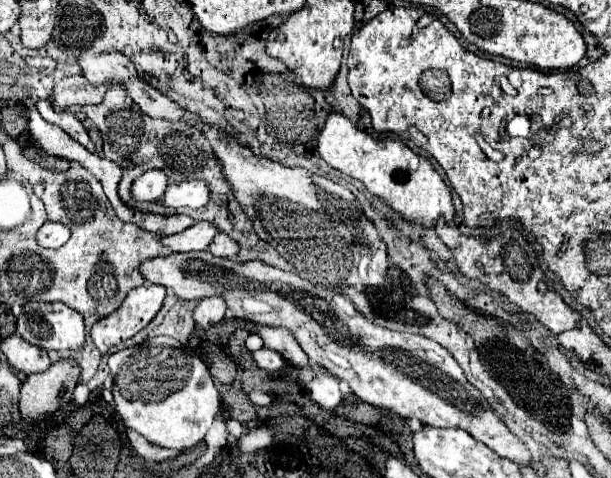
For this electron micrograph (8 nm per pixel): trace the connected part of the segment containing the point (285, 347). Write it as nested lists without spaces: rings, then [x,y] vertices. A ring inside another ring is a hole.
[[[264,325],[264,327],[258,329],[258,335],[262,337],[264,347],[278,351],[286,361],[290,361],[290,363],[294,363],[296,367],[302,369],[302,375],[300,375],[302,383],[308,383],[308,379],[312,379],[308,355],[304,355],[302,347],[296,343],[296,337],[292,335],[292,331],[288,331],[286,327]]]

